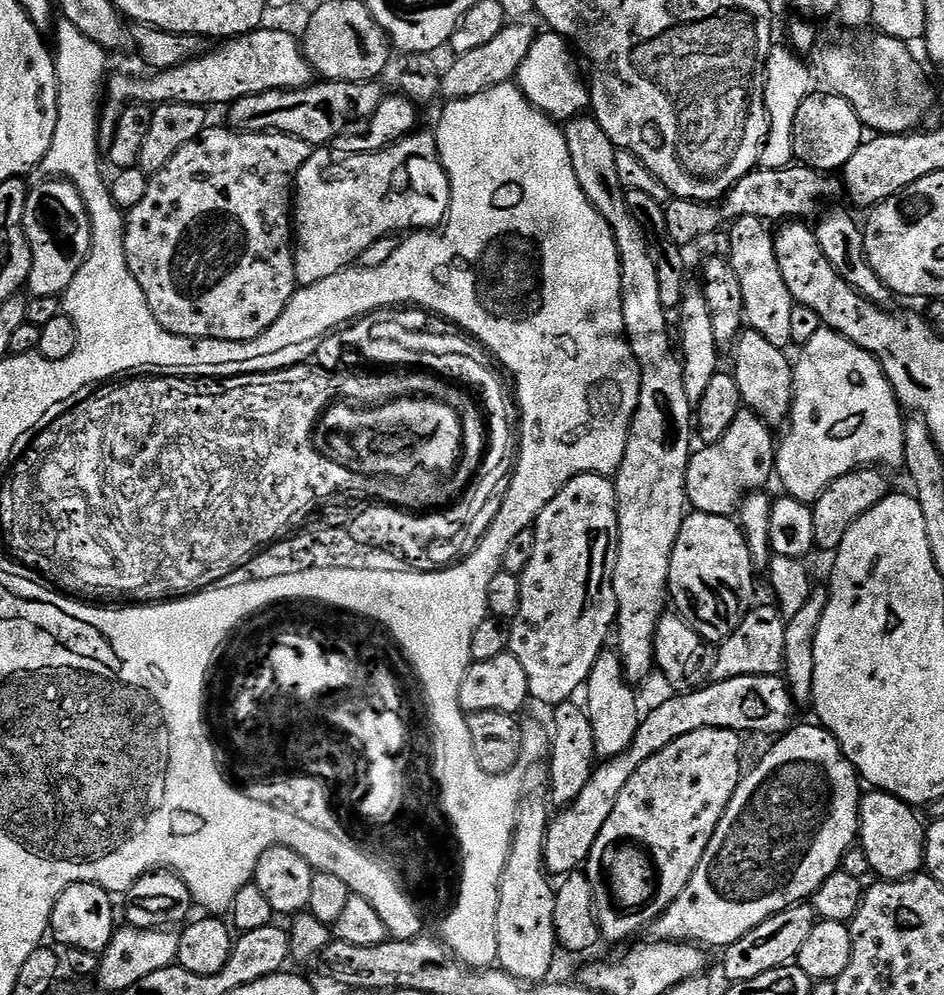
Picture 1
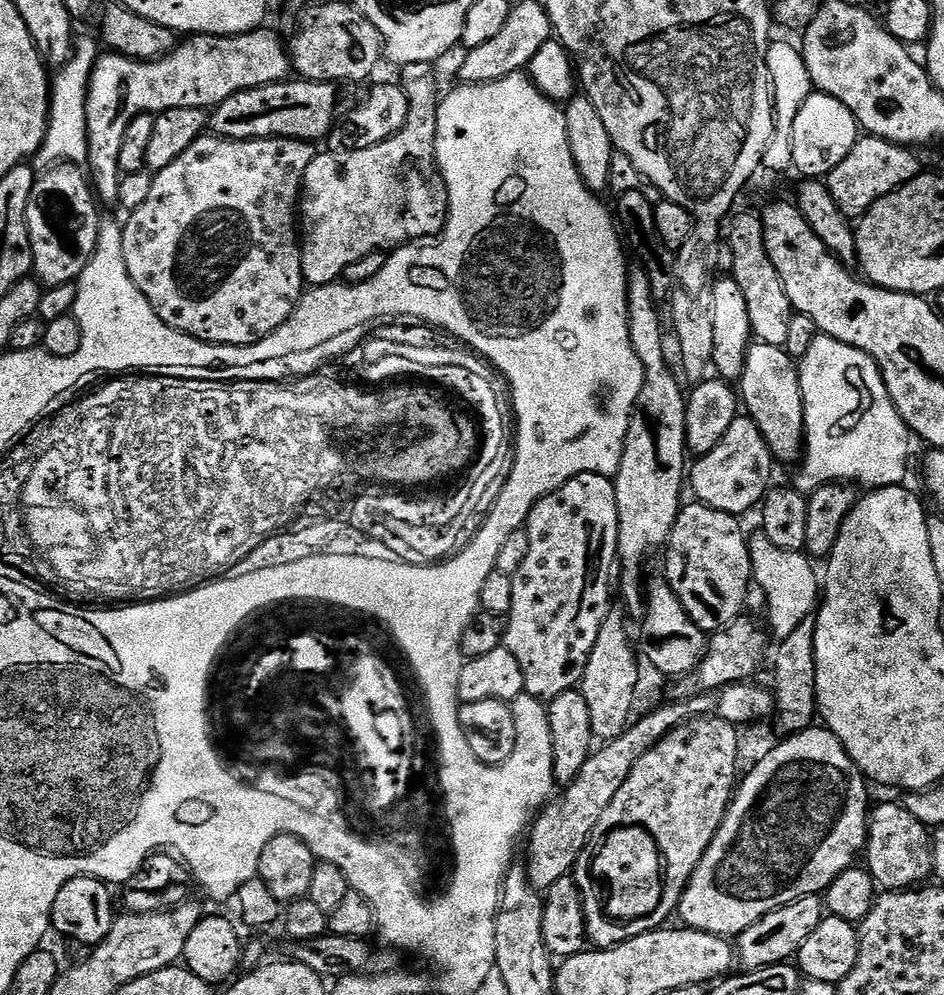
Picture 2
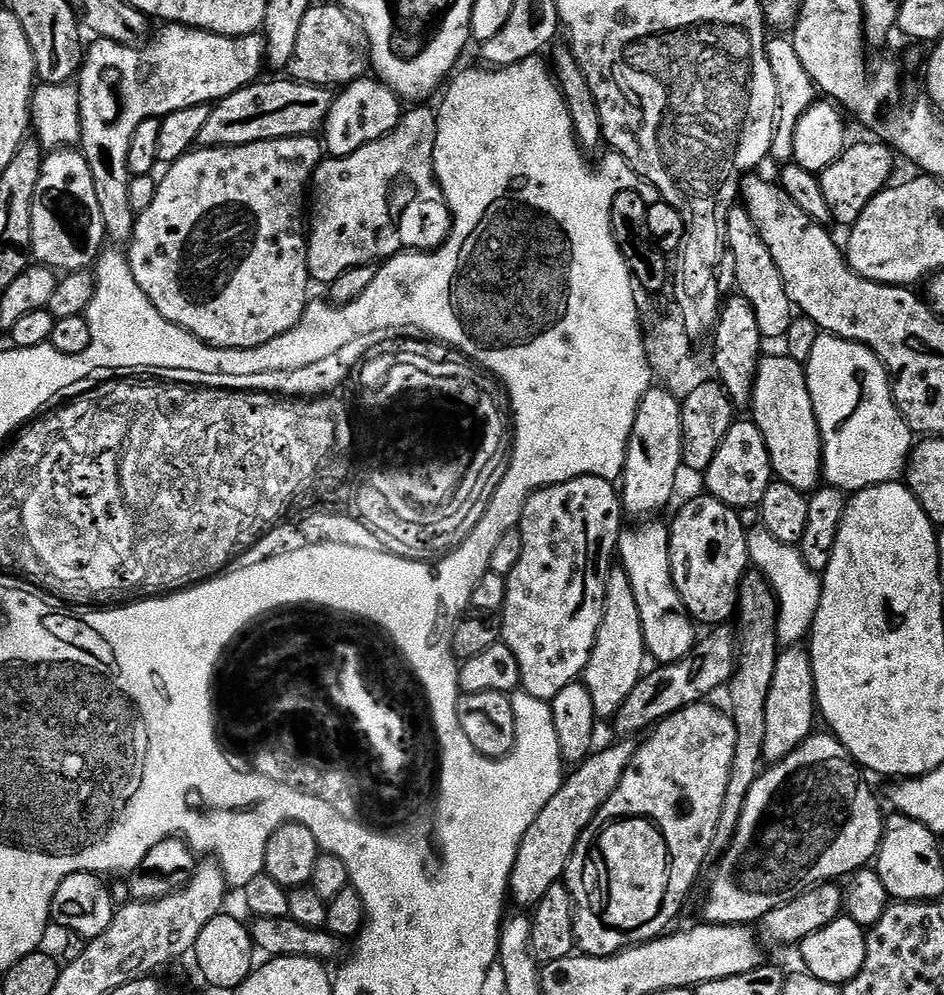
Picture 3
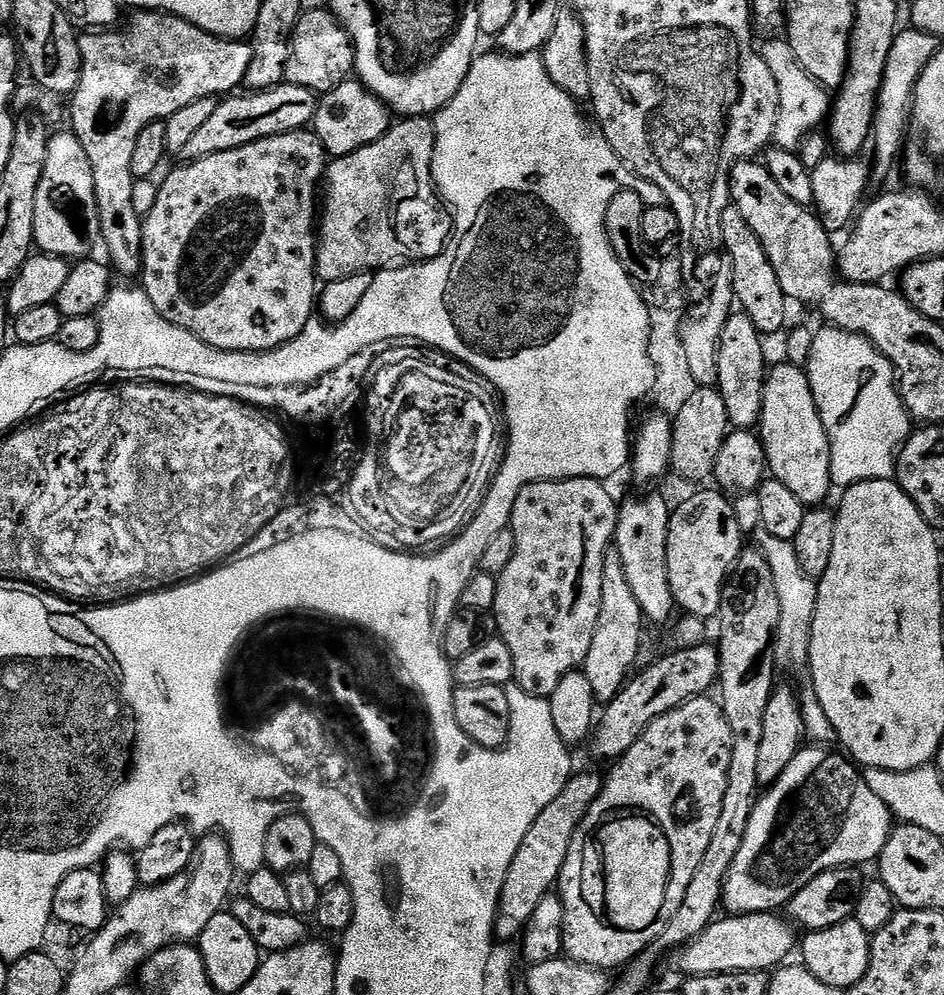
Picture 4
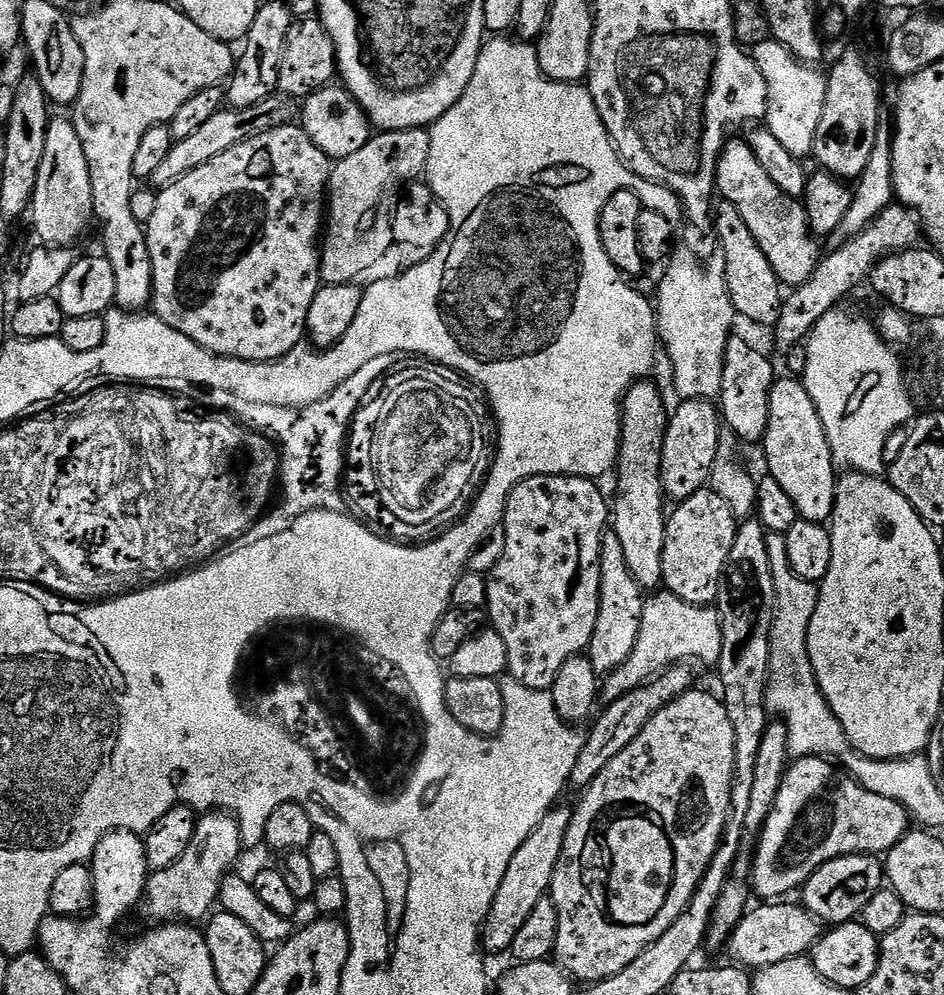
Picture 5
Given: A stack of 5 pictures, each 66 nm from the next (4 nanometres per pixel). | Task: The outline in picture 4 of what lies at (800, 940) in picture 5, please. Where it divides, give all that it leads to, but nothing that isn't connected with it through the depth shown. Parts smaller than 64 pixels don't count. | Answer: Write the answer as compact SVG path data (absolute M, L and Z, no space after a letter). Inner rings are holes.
M745 912L725 915L725 920L713 920L712 925L701 936L694 938L675 953L677 970L684 972L685 977L690 977L779 969L787 961L784 959L791 954L792 947L795 944L797 947L798 944L797 929L781 916L776 912Z

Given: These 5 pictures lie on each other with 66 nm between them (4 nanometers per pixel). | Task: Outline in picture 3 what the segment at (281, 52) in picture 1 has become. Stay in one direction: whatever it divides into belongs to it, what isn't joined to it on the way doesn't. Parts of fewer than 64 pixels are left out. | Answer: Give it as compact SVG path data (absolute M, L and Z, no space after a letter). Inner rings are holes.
M165 23L164 28L153 35L151 41L141 47L122 46L113 40L93 39L87 45L78 73L78 93L80 107L79 151L83 152L94 178L94 191L98 194L98 206L102 206L102 222L107 239L113 245L124 246L132 239L137 213L130 210L130 190L128 189L128 167L126 150L130 150L130 138L138 130L138 122L146 118L163 118L174 114L174 110L186 110L186 106L215 105L230 94L242 90L247 84L261 79L260 67L266 64L264 37L219 36L210 38L210 32L196 34L196 28L184 24Z

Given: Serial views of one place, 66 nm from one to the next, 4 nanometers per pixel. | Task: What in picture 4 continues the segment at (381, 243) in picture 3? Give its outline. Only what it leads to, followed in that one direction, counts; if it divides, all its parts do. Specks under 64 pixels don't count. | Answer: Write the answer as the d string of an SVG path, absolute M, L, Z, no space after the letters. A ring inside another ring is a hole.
M409 116L396 123L389 127L387 134L382 138L378 138L378 142L374 142L370 146L362 146L362 150L354 150L354 154L337 156L327 165L326 183L322 188L322 223L318 228L316 242L316 275L324 284L338 282L342 278L350 278L359 272L372 273L372 264L380 264L380 260L388 260L388 256L392 256L392 232L388 232L388 196L392 196L392 184L400 184L400 180L396 180L396 176L400 176L400 172L408 172L408 168L412 168L412 172L432 172L434 142L436 141L435 123L426 116Z

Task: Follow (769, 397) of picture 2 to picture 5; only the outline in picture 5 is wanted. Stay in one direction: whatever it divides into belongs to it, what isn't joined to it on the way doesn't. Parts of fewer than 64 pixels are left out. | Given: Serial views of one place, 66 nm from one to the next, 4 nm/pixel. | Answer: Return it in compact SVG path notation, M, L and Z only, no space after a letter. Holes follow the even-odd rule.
M777 379L770 394L770 422L762 441L764 460L768 463L766 472L776 479L782 490L786 490L799 519L827 525L832 519L836 501L838 469L832 463L832 451L822 418L818 418L818 410L803 379L785 379Z

